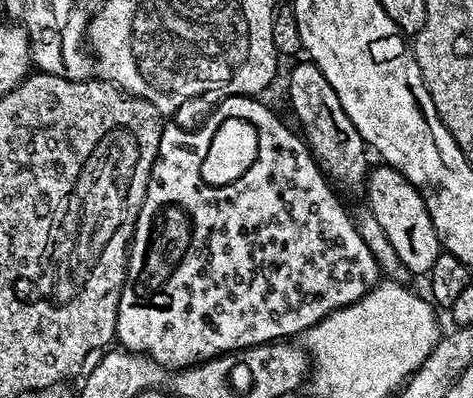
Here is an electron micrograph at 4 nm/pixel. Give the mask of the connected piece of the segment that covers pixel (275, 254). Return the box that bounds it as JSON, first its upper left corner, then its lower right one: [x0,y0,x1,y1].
[115,96,382,370]

